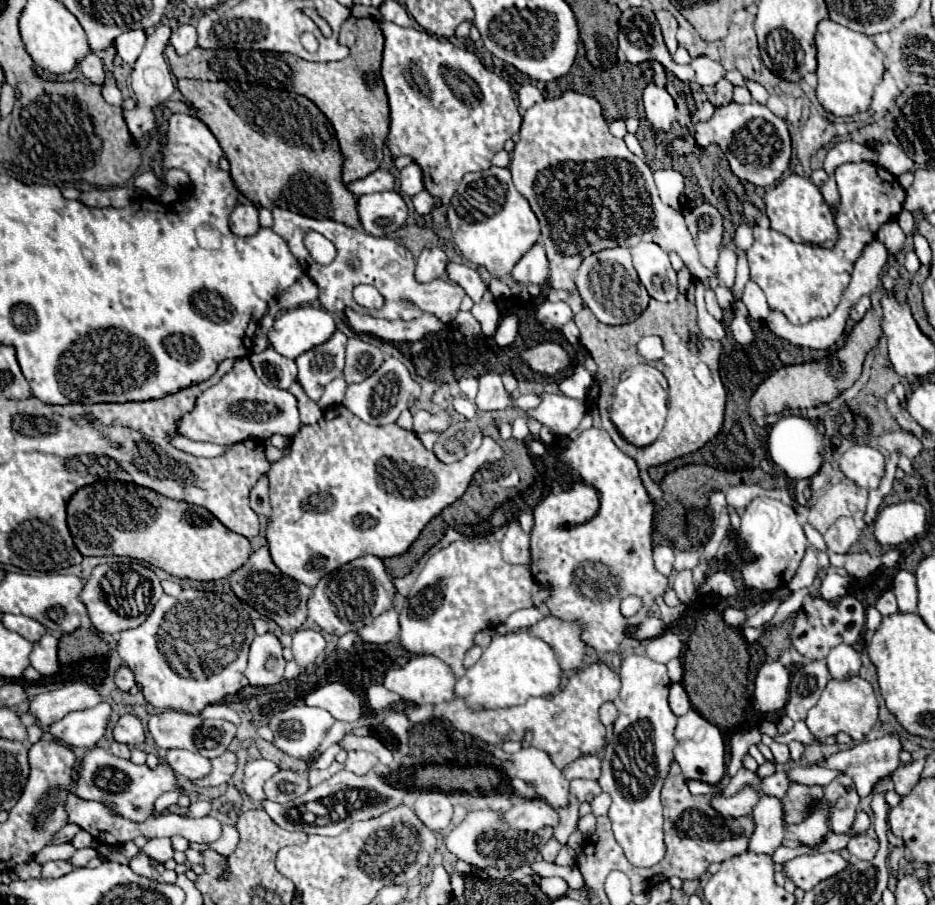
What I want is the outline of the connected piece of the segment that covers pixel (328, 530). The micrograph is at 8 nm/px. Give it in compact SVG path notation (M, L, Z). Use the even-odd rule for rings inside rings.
M344 405L328 409L316 425L300 427L284 459L274 463L268 471L272 517L268 519L266 541L272 561L284 575L314 587L320 577L356 557L376 555L384 559L402 555L434 515L462 497L478 467L494 463L500 457L502 447L494 439L484 437L480 449L446 465L422 445L414 431L402 429L396 423L372 427Z

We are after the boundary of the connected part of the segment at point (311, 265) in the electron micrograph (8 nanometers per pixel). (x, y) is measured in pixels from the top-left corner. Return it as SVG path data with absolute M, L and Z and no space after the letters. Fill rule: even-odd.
M274 209L274 233L278 233L290 247L292 255L296 257L296 261L300 263L300 267L314 279L314 283L320 289L320 303L324 309L336 313L342 311L344 307L352 307L354 311L372 315L372 317L382 317L382 319L416 319L424 313L432 313L432 315L440 315L442 323L452 323L460 311L460 301L462 301L462 287L458 287L456 283L448 283L444 279L436 279L430 283L418 283L414 279L414 257L412 253L400 245L394 239L388 237L372 237L364 231L358 231L354 227L348 227L344 223L332 221L332 219L312 219L306 215L296 215L290 213L286 209ZM308 231L318 231L320 235L324 235L328 241L334 243L338 255L334 259L332 265L320 265L316 263L306 245L304 245L304 237ZM360 283L372 285L380 291L380 295L384 297L384 307L382 309L366 309L362 305L358 305L352 297L352 289Z

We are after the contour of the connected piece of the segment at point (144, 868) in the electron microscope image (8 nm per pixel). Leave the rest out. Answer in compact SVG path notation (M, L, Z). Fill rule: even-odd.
M142 849L138 851L138 855L136 855L136 857L132 857L132 859L130 859L130 867L132 867L132 871L134 871L134 873L144 875L144 877L152 877L152 871L154 871L154 867L150 865L148 855L146 855Z

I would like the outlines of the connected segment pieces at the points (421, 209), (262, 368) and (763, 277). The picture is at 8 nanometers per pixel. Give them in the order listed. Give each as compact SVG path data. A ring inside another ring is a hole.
M422 191L422 193L418 193L418 195L414 197L414 209L416 209L418 215L428 213L428 211L434 207L434 203L436 203L436 199L432 199L426 191Z
M272 347L260 353L252 353L250 363L258 379L262 379L262 383L270 387L288 389L296 381L296 363L276 353Z
M844 163L836 167L834 177L842 197L838 213L834 215L840 233L834 251L794 243L786 235L758 225L754 227L754 245L746 251L752 281L760 285L768 305L782 311L792 325L802 325L834 313L850 283L854 261L860 257L864 245L876 237L880 225L896 219L906 197L898 179L872 163Z

